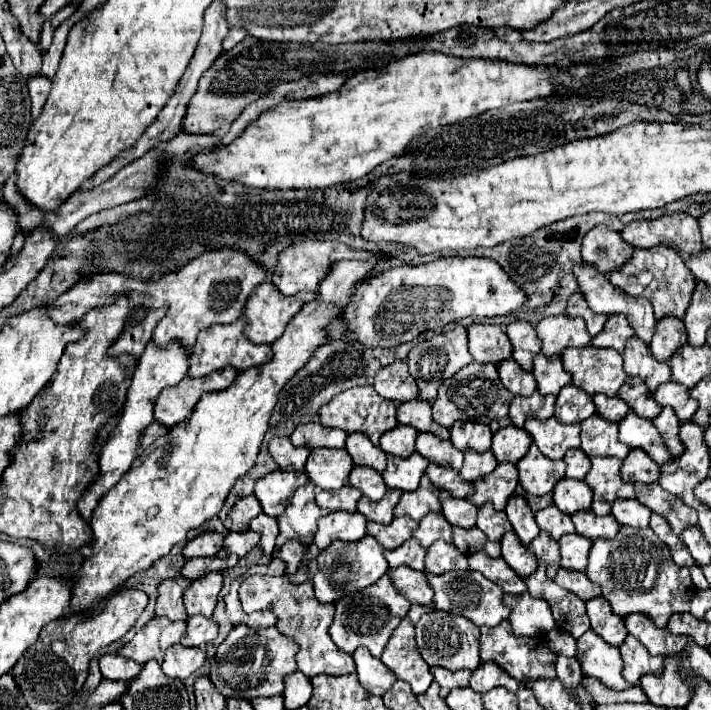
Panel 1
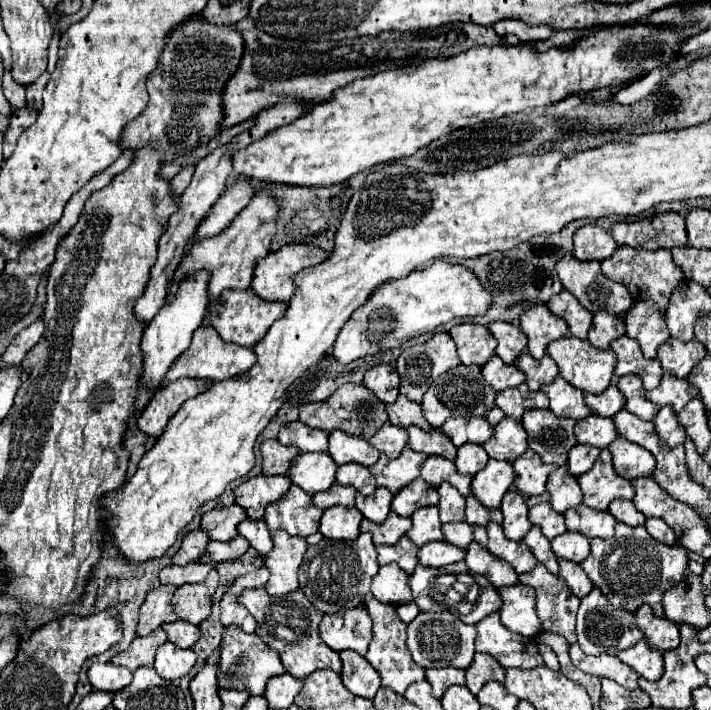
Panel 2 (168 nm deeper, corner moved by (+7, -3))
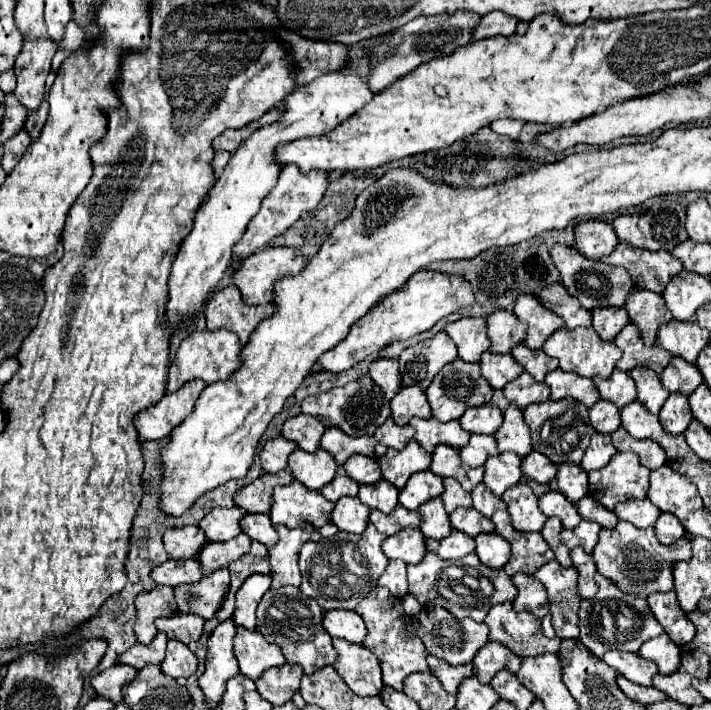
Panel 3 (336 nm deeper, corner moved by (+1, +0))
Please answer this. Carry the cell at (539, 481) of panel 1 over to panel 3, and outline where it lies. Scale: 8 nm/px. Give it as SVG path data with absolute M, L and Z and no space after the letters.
M532 451L522 459L522 473L536 483L552 483L556 479L556 465L542 453Z

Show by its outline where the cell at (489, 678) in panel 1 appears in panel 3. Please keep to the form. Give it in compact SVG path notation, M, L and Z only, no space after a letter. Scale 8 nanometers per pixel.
M486 643L474 657L476 677L480 683L490 683L490 679L500 671L508 669L510 673L516 673L520 667L520 659L502 647L500 643Z

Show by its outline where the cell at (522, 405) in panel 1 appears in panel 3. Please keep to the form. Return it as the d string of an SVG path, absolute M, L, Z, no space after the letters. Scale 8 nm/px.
M522 373L514 381L510 381L504 387L504 395L510 403L514 403L518 409L526 409L532 403L542 403L550 397L550 389L546 383L538 383L532 379L530 373Z

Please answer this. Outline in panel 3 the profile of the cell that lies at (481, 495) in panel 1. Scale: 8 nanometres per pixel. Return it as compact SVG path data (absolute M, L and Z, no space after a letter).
M500 453L484 463L484 485L500 497L508 487L516 485L522 477L520 457L514 453Z

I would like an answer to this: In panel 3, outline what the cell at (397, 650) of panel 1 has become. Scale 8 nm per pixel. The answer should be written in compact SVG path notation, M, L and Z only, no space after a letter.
M374 587L374 591L370 591L370 595L362 599L362 603L358 603L356 611L362 615L368 629L368 637L362 645L378 657L384 685L390 685L396 691L402 691L402 683L410 673L428 671L426 649L422 647L422 641L418 639L418 635L414 635L414 621L404 613L402 599L390 595L390 591L386 591L384 587Z

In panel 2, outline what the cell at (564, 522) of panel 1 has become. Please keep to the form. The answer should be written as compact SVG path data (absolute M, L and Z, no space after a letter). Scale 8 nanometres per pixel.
M542 502L542 504L534 506L534 508L530 508L528 516L530 516L530 522L532 522L532 524L536 524L536 526L542 528L542 532L544 532L544 536L546 536L548 540L552 540L552 538L556 538L558 534L564 534L564 532L566 532L564 514L554 512L548 502Z

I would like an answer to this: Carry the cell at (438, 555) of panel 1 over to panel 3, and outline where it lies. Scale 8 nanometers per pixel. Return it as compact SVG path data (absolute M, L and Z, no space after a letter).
M452 531L450 537L442 539L442 541L434 541L434 539L426 539L426 549L436 553L440 559L446 561L454 561L460 559L468 553L474 551L474 539L460 533L460 531Z

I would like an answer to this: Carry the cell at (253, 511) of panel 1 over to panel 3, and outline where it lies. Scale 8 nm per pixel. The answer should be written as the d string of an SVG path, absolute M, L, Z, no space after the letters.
M214 507L202 521L200 529L206 533L208 541L228 541L240 535L240 521L246 515L242 507Z

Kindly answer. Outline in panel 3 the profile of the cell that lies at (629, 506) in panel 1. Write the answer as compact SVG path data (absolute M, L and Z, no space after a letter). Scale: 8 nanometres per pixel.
M628 499L624 503L618 503L618 507L614 507L614 513L618 519L630 521L638 529L652 527L660 515L658 507L654 507L648 499Z

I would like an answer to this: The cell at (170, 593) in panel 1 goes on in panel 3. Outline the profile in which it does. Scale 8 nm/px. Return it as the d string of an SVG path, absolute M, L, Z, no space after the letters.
M156 585L152 591L138 595L136 597L136 637L140 643L148 645L154 635L158 633L154 621L158 617L172 617L178 613L176 609L176 599L174 599L174 591L170 587L160 587Z

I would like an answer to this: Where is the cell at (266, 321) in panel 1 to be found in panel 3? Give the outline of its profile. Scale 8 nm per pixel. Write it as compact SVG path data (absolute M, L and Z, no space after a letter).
M228 285L224 289L218 289L210 295L206 303L206 327L212 329L228 329L238 335L240 343L246 345L254 329L260 325L260 321L268 319L276 305L248 305L242 301L240 289L236 285Z

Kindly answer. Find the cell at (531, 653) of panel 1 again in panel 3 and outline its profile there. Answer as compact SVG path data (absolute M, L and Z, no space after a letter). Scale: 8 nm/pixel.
M512 603L494 605L488 611L484 623L490 629L488 639L502 643L520 659L558 653L560 639L546 639L542 635L540 623L534 623L534 617L530 613L516 613L512 609Z

